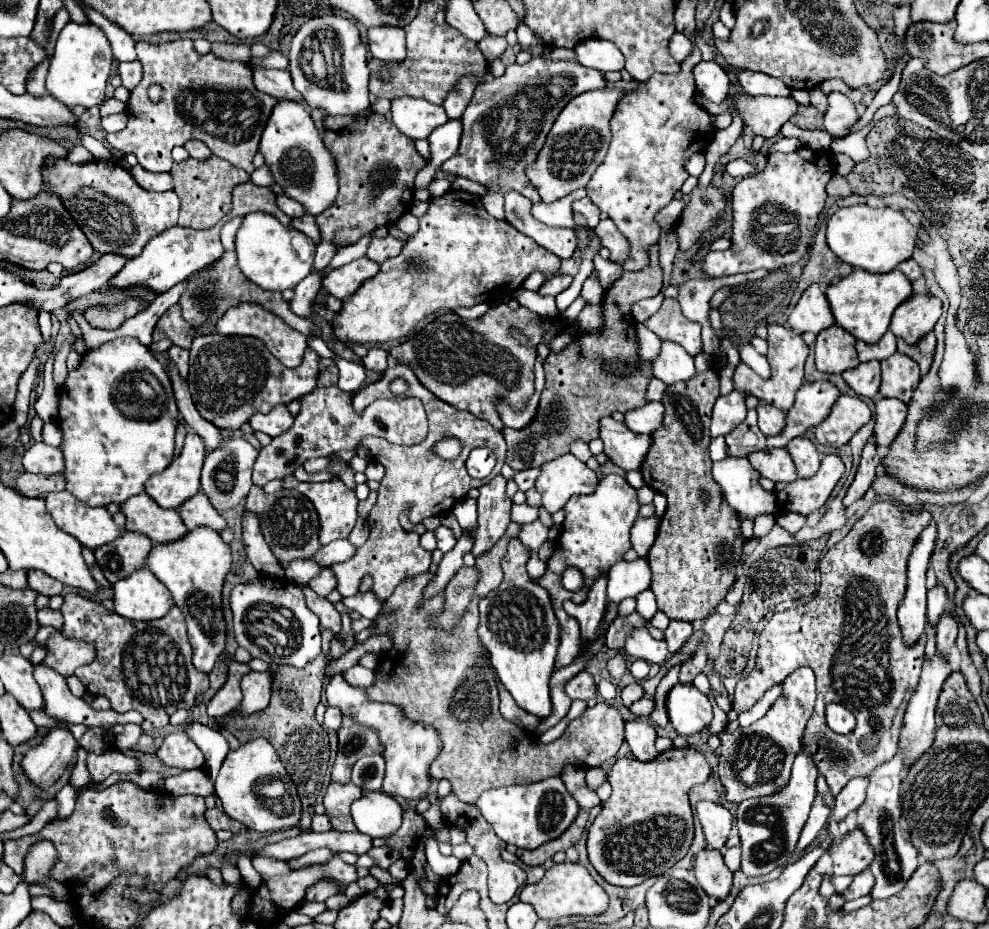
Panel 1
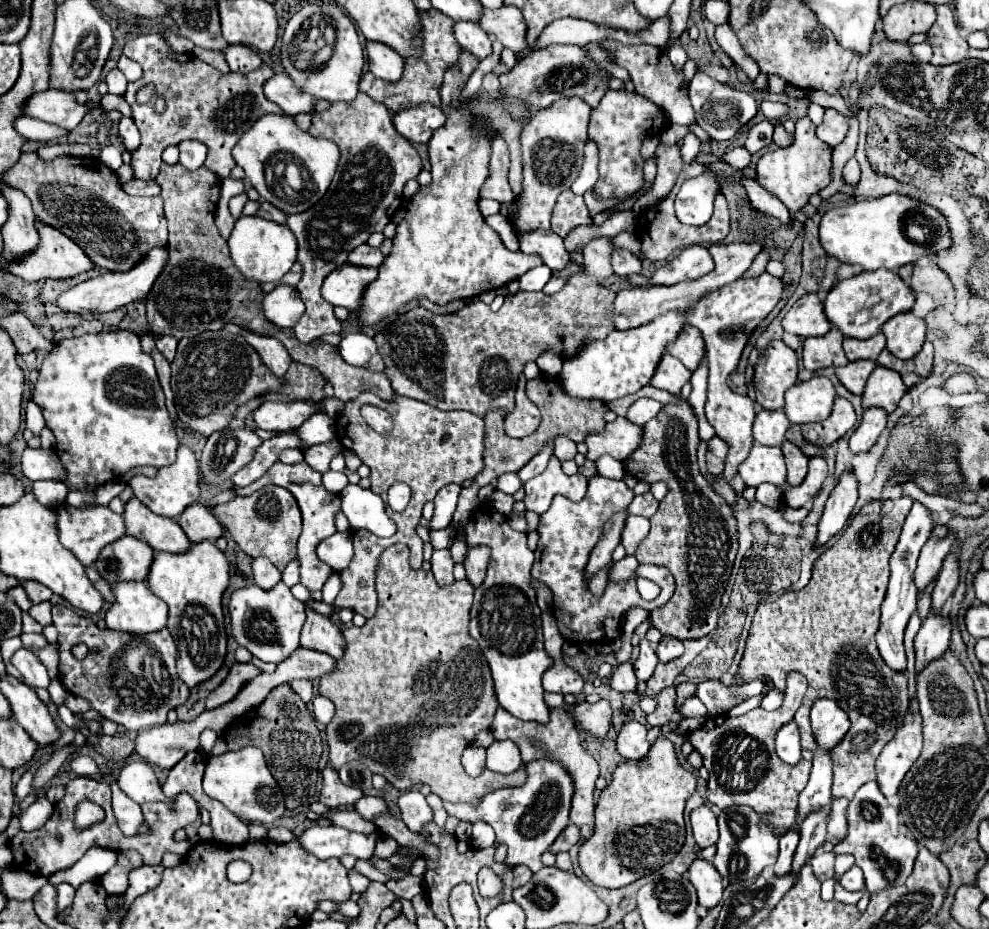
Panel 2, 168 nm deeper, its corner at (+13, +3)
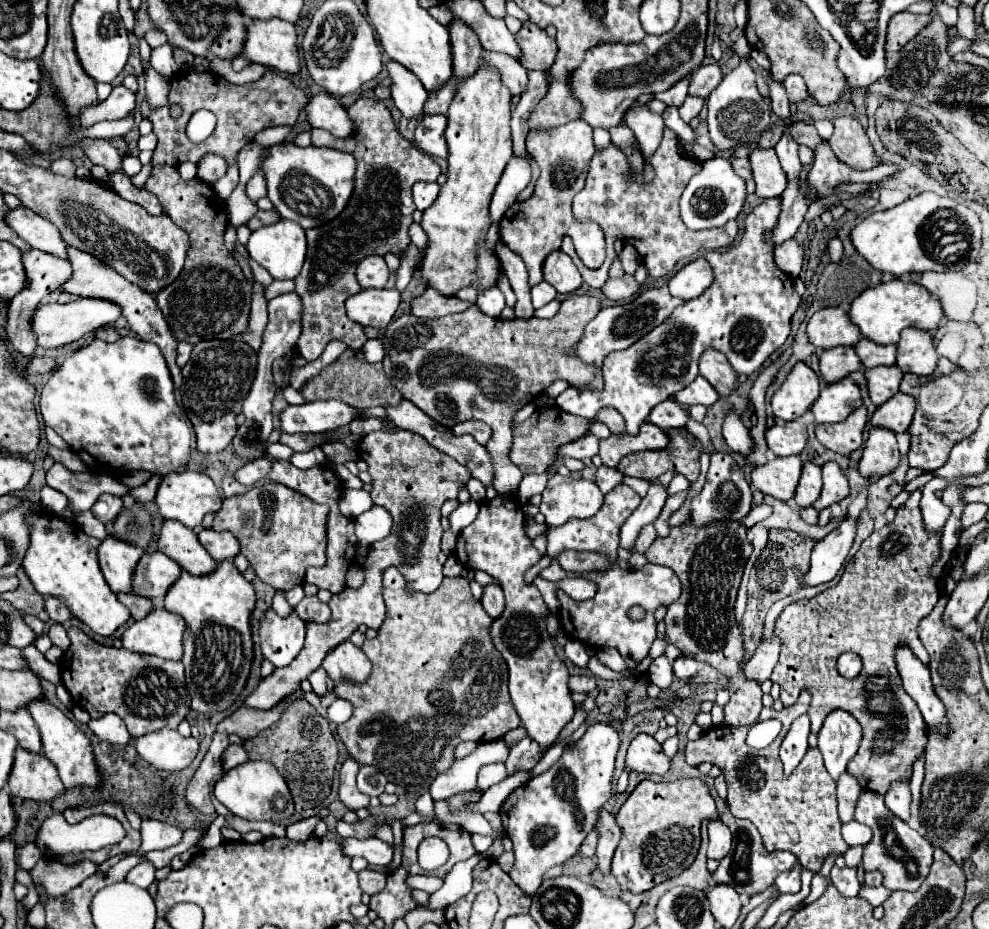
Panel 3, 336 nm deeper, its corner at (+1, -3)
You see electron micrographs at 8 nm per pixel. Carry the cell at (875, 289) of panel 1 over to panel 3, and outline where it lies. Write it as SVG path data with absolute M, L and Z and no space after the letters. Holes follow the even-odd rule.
M901 279L889 281L889 283L881 283L873 289L863 291L853 303L851 303L851 311L849 311L851 321L861 329L861 335L887 345L887 343L897 343L899 341L899 333L907 327L917 327L923 331L935 331L941 325L943 319L943 309L941 303L937 299L933 299L933 295L919 283L905 283Z

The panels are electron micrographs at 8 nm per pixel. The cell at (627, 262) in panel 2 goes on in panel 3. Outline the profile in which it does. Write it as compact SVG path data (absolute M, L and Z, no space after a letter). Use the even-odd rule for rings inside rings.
M623 275L621 279L611 279L609 283L605 283L601 287L601 293L611 299L611 301L617 301L617 299L629 299L633 297L635 293L639 291L639 285L635 283L635 277L633 275Z

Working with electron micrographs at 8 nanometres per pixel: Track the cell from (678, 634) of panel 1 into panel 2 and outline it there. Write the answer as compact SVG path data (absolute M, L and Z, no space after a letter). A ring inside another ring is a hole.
M663 637L657 645L657 655L661 663L667 663L679 655L683 655L683 641L675 641L675 637Z

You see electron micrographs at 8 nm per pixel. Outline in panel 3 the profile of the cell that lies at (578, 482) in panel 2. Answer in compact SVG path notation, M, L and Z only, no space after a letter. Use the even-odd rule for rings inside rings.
M551 475L543 501L539 505L549 527L567 523L569 519L589 519L603 505L603 493L593 481Z

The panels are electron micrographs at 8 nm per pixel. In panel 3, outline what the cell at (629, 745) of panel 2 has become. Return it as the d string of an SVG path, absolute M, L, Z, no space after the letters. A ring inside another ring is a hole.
M637 735L627 751L627 759L625 759L625 767L637 773L667 773L669 769L669 759L663 753L661 745L651 737L651 735Z

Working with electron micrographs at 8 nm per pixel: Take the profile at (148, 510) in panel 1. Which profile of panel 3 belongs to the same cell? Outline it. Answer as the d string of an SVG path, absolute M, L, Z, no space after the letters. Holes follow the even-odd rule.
M165 521L159 537L159 551L177 561L187 573L201 577L215 571L217 563L207 555L197 539L195 529L185 527L179 521Z

